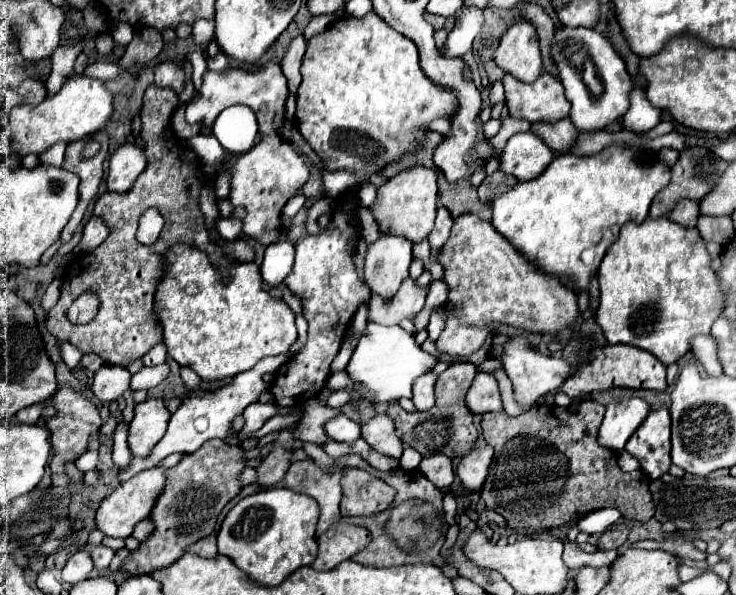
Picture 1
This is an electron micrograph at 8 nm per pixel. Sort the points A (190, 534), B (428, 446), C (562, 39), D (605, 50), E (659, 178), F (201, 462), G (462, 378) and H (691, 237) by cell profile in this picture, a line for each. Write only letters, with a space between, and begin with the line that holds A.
A F
B G
C D
E
H

